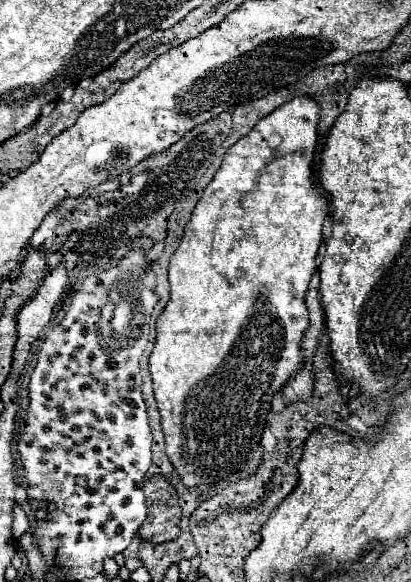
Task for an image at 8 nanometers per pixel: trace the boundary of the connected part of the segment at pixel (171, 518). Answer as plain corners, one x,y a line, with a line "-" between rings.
154,476
144,482
144,496
148,506
148,518
140,526
138,536
150,538
150,542
168,542
180,534
180,506
174,488
164,476

